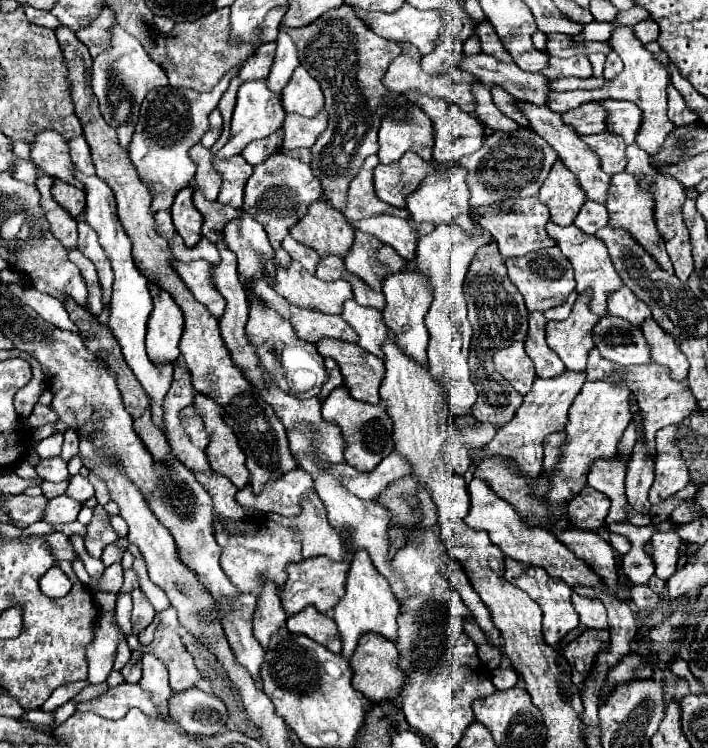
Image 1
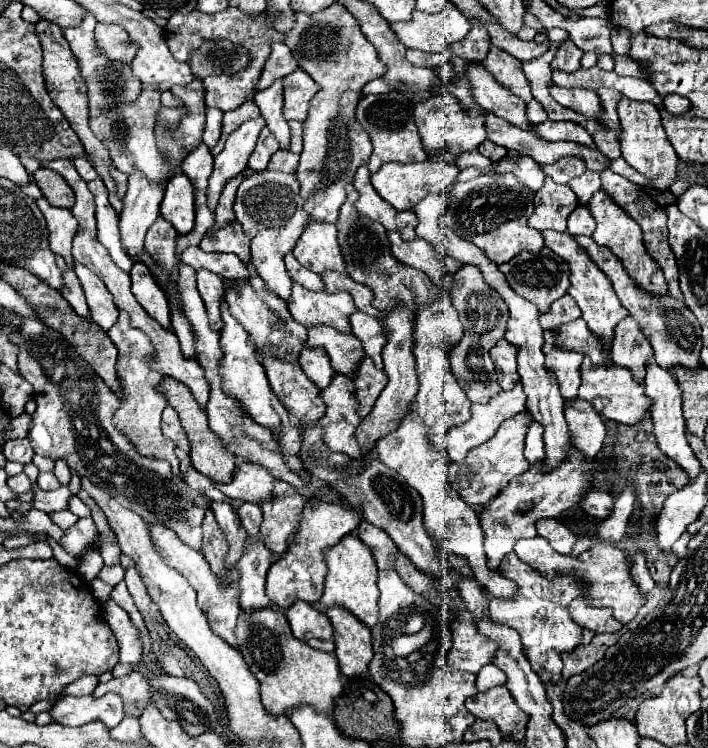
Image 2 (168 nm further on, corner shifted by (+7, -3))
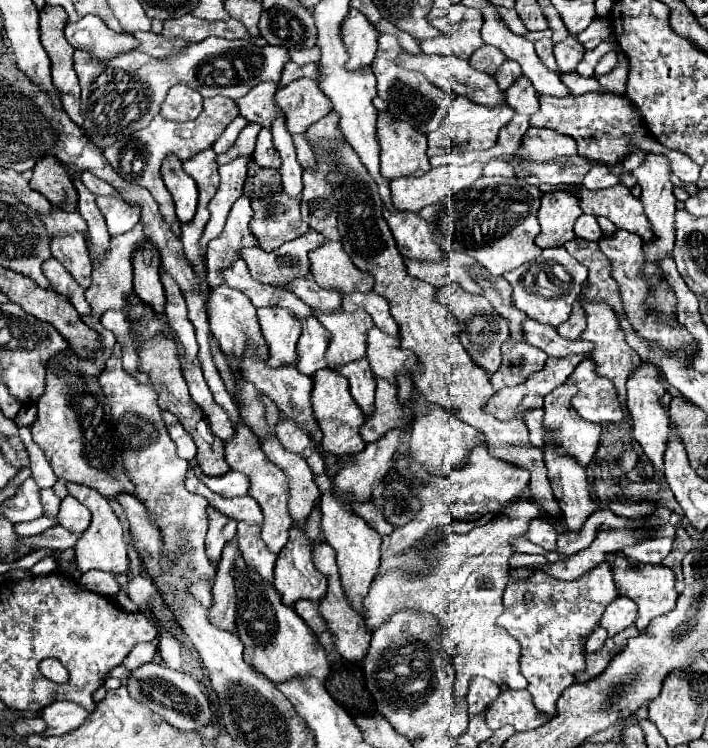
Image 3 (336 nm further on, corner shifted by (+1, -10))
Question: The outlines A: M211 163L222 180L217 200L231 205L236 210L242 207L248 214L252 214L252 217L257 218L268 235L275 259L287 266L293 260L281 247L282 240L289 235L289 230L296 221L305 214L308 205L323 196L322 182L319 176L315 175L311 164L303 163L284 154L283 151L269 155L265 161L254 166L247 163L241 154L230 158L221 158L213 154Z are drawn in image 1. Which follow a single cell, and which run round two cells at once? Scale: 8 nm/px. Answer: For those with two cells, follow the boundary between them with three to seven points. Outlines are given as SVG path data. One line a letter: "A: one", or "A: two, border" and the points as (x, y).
A: two, border (253, 166), (252, 172), (244, 186), (242, 206)

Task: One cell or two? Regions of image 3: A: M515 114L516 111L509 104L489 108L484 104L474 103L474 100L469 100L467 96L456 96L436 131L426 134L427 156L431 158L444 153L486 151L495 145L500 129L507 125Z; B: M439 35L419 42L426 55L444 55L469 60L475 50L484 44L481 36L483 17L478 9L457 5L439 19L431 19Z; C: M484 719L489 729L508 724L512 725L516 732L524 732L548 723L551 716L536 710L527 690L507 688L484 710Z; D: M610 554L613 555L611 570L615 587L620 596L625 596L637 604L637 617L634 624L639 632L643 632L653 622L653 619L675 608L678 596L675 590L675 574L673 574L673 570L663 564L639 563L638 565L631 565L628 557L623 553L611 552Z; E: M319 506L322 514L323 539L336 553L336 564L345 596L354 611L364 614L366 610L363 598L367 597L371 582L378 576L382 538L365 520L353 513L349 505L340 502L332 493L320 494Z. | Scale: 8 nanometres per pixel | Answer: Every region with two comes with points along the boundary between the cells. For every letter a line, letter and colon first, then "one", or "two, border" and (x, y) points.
A: one
B: one
C: one
D: one
E: one

